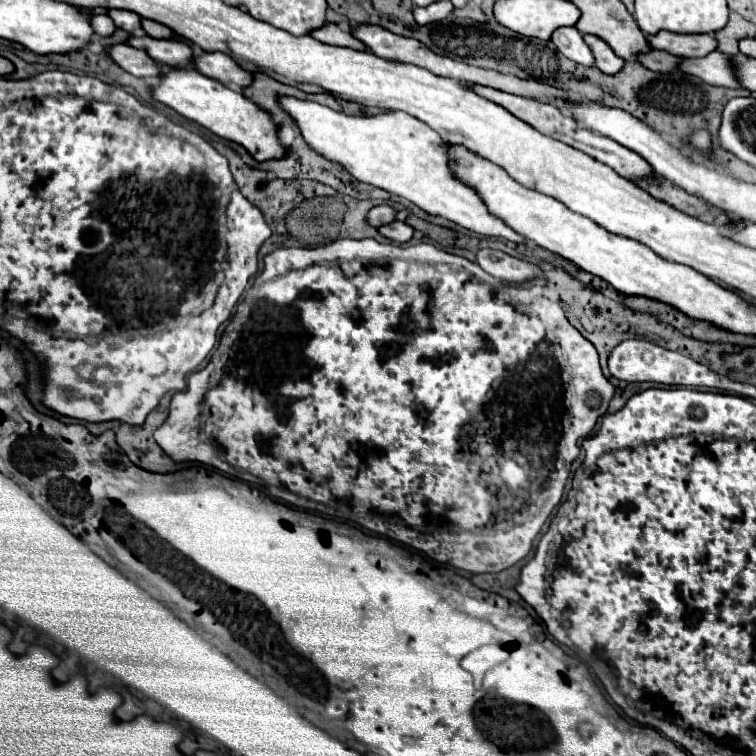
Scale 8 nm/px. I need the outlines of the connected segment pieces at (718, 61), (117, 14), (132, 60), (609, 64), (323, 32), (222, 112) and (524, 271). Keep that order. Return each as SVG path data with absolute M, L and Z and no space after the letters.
M715 50L705 58L687 58L679 66L681 72L701 78L703 82L711 86L727 86L727 88L739 88L739 82L735 80L735 74L731 72L731 60L727 54Z
M107 10L107 16L115 22L117 28L121 28L125 32L133 32L135 28L141 26L141 16L135 16L135 12L127 12L127 10Z
M117 44L111 48L111 58L127 72L139 78L159 78L161 76L161 66L147 56L147 52L137 50L127 44Z
M587 34L587 36L585 36L585 42L587 42L587 46L591 48L591 52L593 52L593 56L595 56L595 66L597 66L601 72L605 72L605 74L617 74L617 72L623 68L625 60L619 58L619 56L609 48L609 44L607 44L605 40L601 40L599 36Z
M327 24L327 26L323 26L321 30L313 30L311 36L317 38L317 40L321 40L321 42L327 42L327 44L349 46L349 48L353 48L353 50L367 50L367 46L365 46L361 40L357 40L351 32L341 30L337 24Z
M171 68L159 78L159 86L153 88L155 100L167 104L181 116L201 124L203 128L211 130L219 138L231 140L241 144L257 162L265 160L281 160L289 154L289 148L279 140L279 128L263 108L255 102L247 100L243 94L223 86L221 82L199 74L195 68Z
M479 250L477 252L477 264L491 276L499 278L499 280L507 280L507 282L517 282L523 284L531 278L541 276L539 266L533 266L529 262L517 260L505 252L499 250Z

